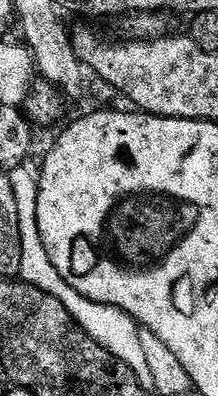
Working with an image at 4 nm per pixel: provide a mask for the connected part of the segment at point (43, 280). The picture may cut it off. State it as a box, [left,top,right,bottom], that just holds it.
[20,235,141,363]

